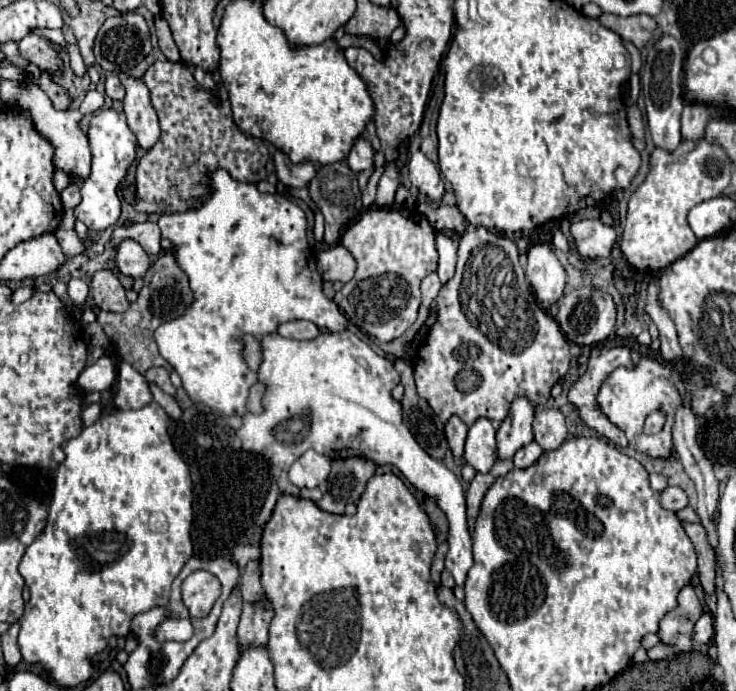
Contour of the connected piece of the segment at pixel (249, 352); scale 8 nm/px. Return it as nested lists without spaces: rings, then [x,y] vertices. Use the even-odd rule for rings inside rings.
[[[245,336],[245,360],[249,366],[261,364],[261,344],[249,336]]]

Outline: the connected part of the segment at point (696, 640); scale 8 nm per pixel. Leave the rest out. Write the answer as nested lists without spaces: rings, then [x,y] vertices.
[[[703,614],[697,624],[695,624],[695,630],[693,630],[693,644],[697,650],[703,650],[707,648],[707,644],[713,640],[713,618],[711,614]]]

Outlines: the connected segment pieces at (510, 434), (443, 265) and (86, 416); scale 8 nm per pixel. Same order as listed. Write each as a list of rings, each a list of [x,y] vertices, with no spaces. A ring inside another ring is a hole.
[[[515,398],[509,416],[497,430],[497,456],[511,460],[519,448],[533,442],[533,404],[527,398]]]
[[[437,232],[437,236],[435,236],[435,244],[437,244],[437,252],[439,252],[439,268],[437,268],[437,274],[439,274],[441,284],[445,284],[455,274],[457,246],[455,246],[455,242],[451,238],[447,238],[441,232]]]
[[[101,402],[89,404],[89,406],[83,410],[83,424],[85,424],[85,426],[91,426],[91,424],[101,416],[101,410],[103,410],[103,404],[101,404]]]

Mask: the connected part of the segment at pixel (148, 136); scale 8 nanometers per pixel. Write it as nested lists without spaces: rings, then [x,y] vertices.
[[[121,72],[119,78],[121,82],[125,82],[125,90],[127,90],[127,96],[123,100],[127,126],[135,134],[137,144],[143,150],[149,150],[159,138],[159,122],[157,122],[157,112],[153,110],[149,100],[149,88],[141,80],[129,78]]]

